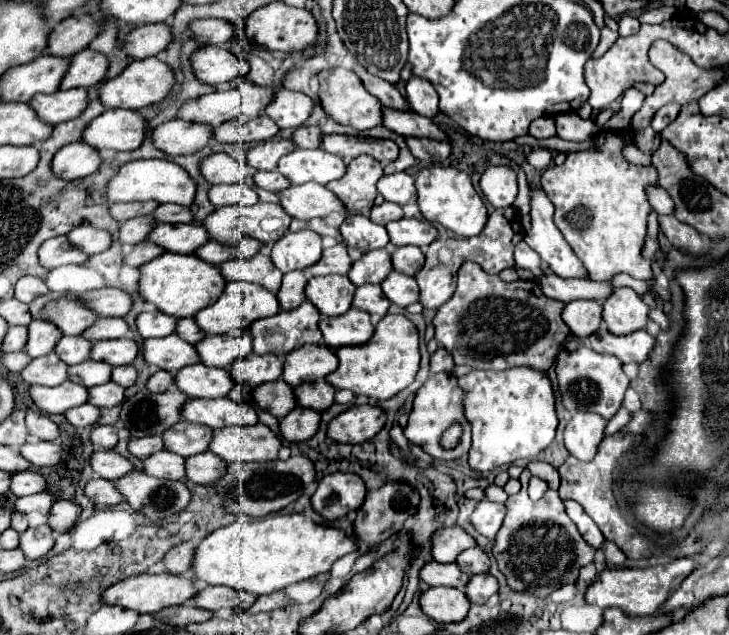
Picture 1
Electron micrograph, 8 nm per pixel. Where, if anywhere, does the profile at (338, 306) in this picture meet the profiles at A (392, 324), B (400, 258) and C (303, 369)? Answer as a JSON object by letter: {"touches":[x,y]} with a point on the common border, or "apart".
{"A":"apart","B":"apart","C":"apart"}

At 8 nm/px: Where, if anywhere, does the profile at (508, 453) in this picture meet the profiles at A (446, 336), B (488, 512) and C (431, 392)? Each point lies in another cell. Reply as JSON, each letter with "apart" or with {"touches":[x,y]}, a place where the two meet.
{"A":{"touches":[509,368]},"B":"apart","C":{"touches":[465,414]}}

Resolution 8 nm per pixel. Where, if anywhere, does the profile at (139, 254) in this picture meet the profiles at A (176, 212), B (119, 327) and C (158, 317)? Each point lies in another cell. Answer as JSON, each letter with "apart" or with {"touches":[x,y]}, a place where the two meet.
{"A":"apart","B":"apart","C":"apart"}

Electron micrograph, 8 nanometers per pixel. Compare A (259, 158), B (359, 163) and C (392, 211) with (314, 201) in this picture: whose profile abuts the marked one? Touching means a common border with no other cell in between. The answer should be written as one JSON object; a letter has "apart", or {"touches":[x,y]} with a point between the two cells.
{"A":"apart","B":{"touches":[337,197]},"C":"apart"}

